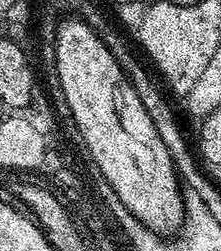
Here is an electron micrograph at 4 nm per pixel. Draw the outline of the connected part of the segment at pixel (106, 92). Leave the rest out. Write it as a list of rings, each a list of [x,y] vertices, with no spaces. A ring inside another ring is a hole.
[[[77,16],[66,17],[60,23],[56,49],[55,73],[67,98],[71,119],[78,126],[84,149],[89,149],[88,157],[105,177],[111,194],[155,233],[176,235],[185,218],[186,195],[171,152],[163,144],[123,68],[103,40]]]

